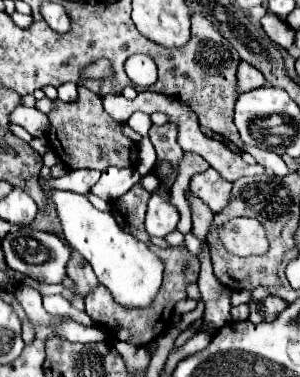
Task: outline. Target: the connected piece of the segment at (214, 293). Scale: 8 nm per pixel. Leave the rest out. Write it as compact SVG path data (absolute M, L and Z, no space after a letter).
M202 242L202 268L200 268L199 278L197 281L201 299L205 303L204 324L212 325L220 329L226 324L232 322L231 316L231 298L228 294L228 288L220 284L220 280L212 272L212 262L210 262L210 252L208 244Z

